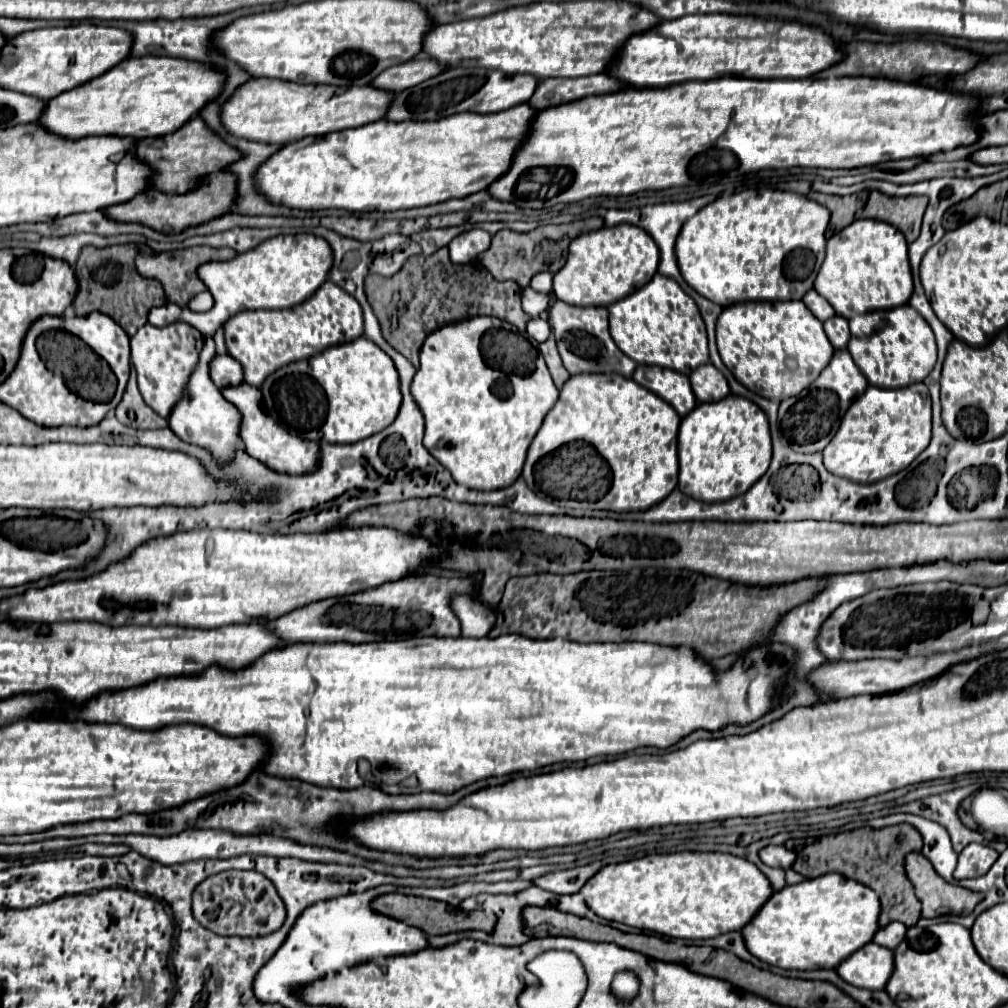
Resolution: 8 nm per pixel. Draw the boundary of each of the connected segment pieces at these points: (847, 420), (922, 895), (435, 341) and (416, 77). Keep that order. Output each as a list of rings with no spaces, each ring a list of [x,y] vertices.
[[[914,383],[902,389],[868,387],[844,415],[840,429],[824,449],[824,467],[854,483],[876,483],[906,469],[930,443],[932,403],[928,387]]]
[[[910,853],[904,861],[906,875],[914,885],[914,893],[922,903],[922,917],[938,917],[944,913],[968,915],[980,903],[982,893],[956,887],[938,877],[932,863],[922,853]]]
[[[472,317],[432,331],[420,349],[420,367],[410,393],[426,421],[424,447],[452,473],[456,483],[478,491],[504,489],[520,477],[526,451],[558,399],[558,389],[540,353],[514,325],[496,317]]]
[[[416,57],[416,59],[410,59],[402,65],[386,69],[384,73],[380,73],[374,79],[372,85],[398,93],[400,89],[414,87],[426,79],[440,75],[442,71],[446,71],[446,69],[440,69],[440,65],[436,65],[436,61],[428,61],[426,57]]]

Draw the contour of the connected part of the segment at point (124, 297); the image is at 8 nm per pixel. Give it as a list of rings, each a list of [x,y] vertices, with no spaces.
[[[134,243],[112,245],[104,249],[84,247],[74,269],[76,281],[78,281],[78,293],[72,301],[72,309],[76,311],[76,315],[102,311],[108,317],[112,317],[116,323],[120,323],[126,329],[128,337],[132,337],[138,331],[138,327],[146,325],[148,311],[156,307],[156,285],[160,283],[156,279],[146,279],[136,271],[136,265],[134,265],[136,255],[138,255],[138,249]]]

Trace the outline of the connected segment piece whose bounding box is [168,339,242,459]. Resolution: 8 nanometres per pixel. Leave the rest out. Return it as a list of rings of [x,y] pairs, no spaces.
[[[206,339],[200,351],[200,361],[196,363],[192,379],[188,379],[188,387],[184,389],[184,399],[180,399],[178,405],[172,409],[168,417],[168,425],[180,439],[206,447],[212,455],[218,455],[220,459],[228,459],[236,451],[236,443],[240,441],[238,431],[242,417],[238,409],[222,397],[220,389],[212,383],[208,375],[208,363],[212,361],[212,355],[216,355],[214,341]]]

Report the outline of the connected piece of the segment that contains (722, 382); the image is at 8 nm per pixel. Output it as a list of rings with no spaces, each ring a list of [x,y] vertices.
[[[702,365],[690,373],[690,385],[698,403],[720,401],[720,397],[730,395],[726,377],[714,365]]]

